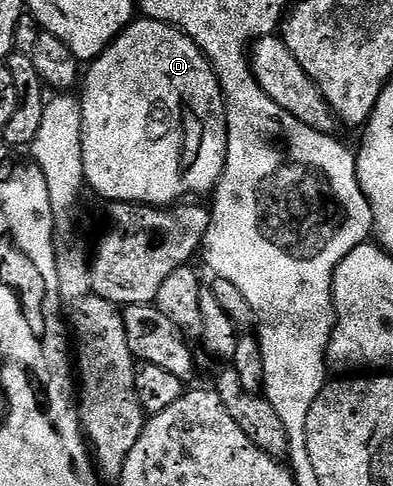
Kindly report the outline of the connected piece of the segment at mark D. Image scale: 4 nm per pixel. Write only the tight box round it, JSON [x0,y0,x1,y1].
[81,17,227,208]

